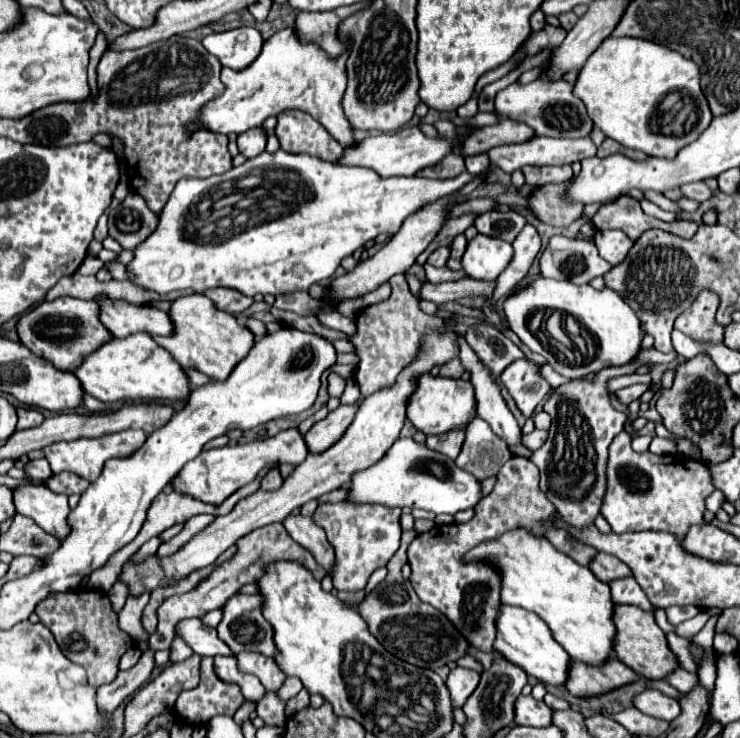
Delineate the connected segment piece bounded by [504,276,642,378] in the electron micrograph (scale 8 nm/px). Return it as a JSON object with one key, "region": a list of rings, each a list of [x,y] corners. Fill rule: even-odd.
{"region":[[[538,276],[536,280],[532,280],[532,284],[526,284],[522,288],[518,288],[514,294],[510,294],[504,300],[504,314],[508,318],[510,328],[518,334],[518,338],[532,350],[538,352],[546,358],[546,362],[562,376],[566,378],[580,378],[586,376],[590,372],[600,372],[606,366],[620,366],[630,362],[632,358],[638,356],[638,348],[640,348],[640,340],[642,340],[642,332],[640,332],[640,320],[636,318],[634,310],[610,288],[604,290],[594,290],[590,284],[584,286],[576,286],[572,282],[560,282],[560,280],[552,280],[552,278],[542,278]],[[538,310],[560,310],[566,314],[572,314],[582,328],[586,328],[590,332],[590,336],[594,338],[594,346],[596,346],[596,354],[588,364],[582,366],[568,366],[568,364],[560,364],[538,340],[538,336],[530,330],[530,318],[538,312]]]}

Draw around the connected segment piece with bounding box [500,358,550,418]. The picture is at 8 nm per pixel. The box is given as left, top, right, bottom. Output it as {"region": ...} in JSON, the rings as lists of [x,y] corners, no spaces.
{"region":[[[528,358],[514,360],[504,368],[500,374],[502,384],[508,388],[510,396],[514,398],[520,412],[530,418],[538,402],[548,394],[550,384],[544,380],[544,376],[538,370],[538,364]]]}

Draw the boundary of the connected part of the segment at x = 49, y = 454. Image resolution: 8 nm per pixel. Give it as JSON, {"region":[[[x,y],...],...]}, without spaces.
{"region":[[[124,430],[124,432],[116,432],[116,434],[108,434],[102,438],[92,438],[92,440],[76,440],[76,442],[58,442],[52,446],[44,448],[44,456],[50,462],[52,472],[64,472],[70,470],[74,474],[78,474],[80,478],[94,482],[106,460],[110,458],[126,458],[130,454],[136,452],[136,448],[140,448],[146,442],[146,434],[142,430]]]}

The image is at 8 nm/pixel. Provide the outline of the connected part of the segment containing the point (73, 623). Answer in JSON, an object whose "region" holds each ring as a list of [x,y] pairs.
{"region":[[[78,588],[62,594],[50,594],[38,602],[36,614],[40,616],[40,622],[50,628],[68,658],[86,668],[88,684],[94,688],[116,678],[122,654],[134,646],[134,638],[118,628],[118,614],[114,612],[108,594],[102,590]]]}

